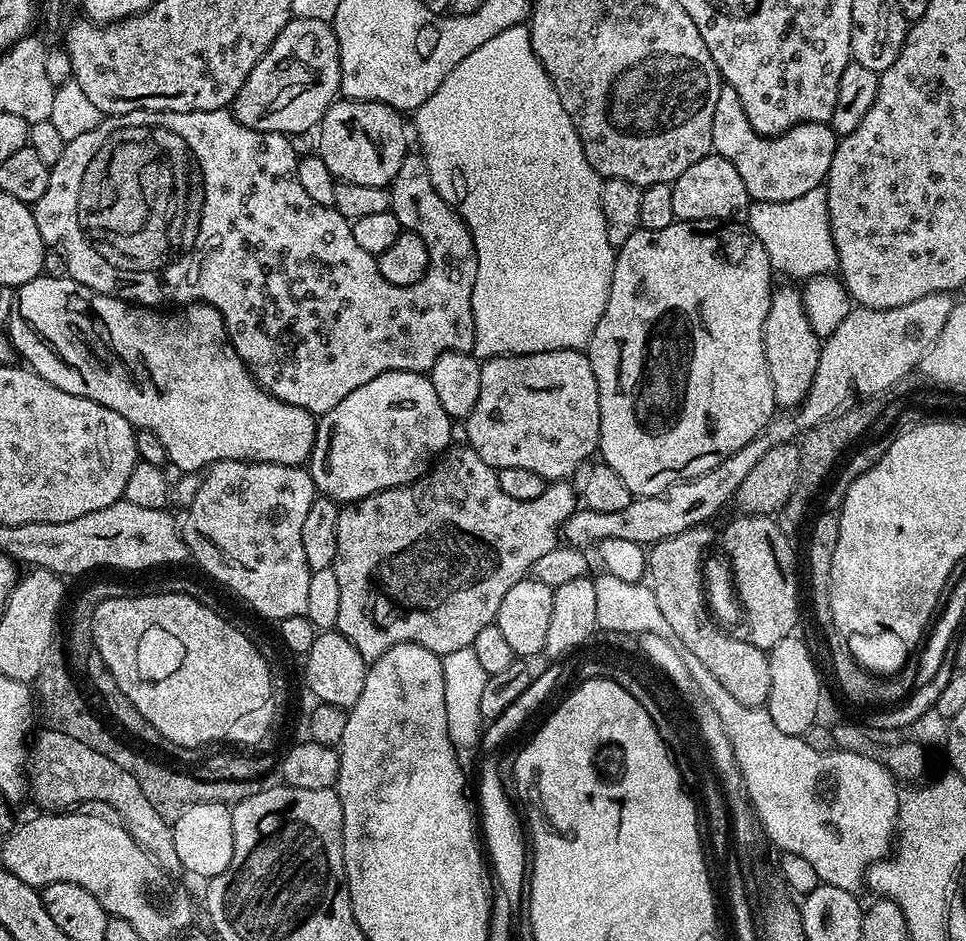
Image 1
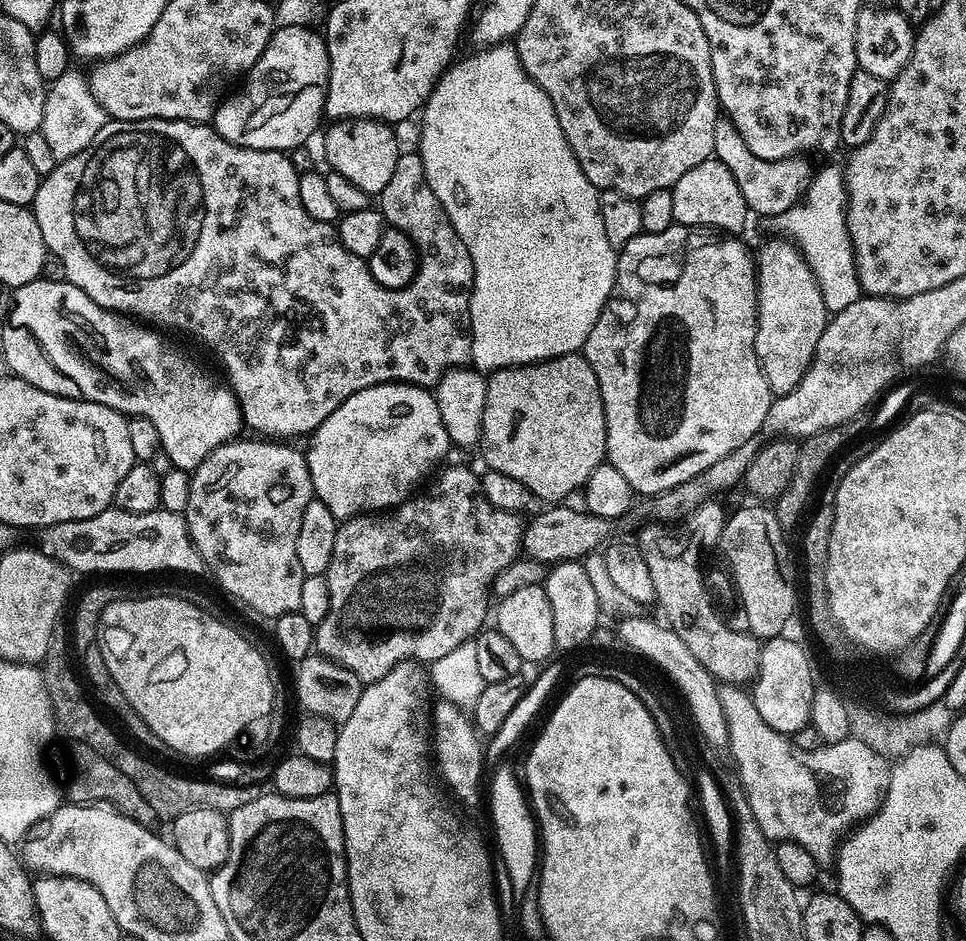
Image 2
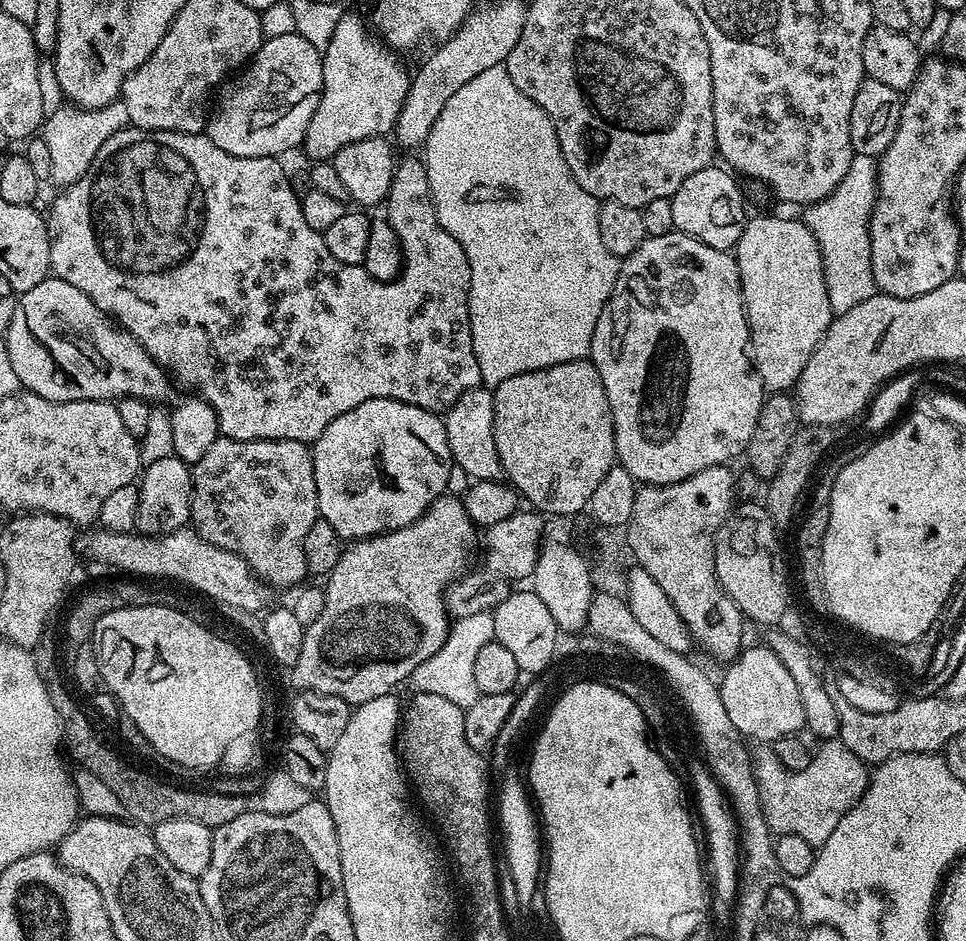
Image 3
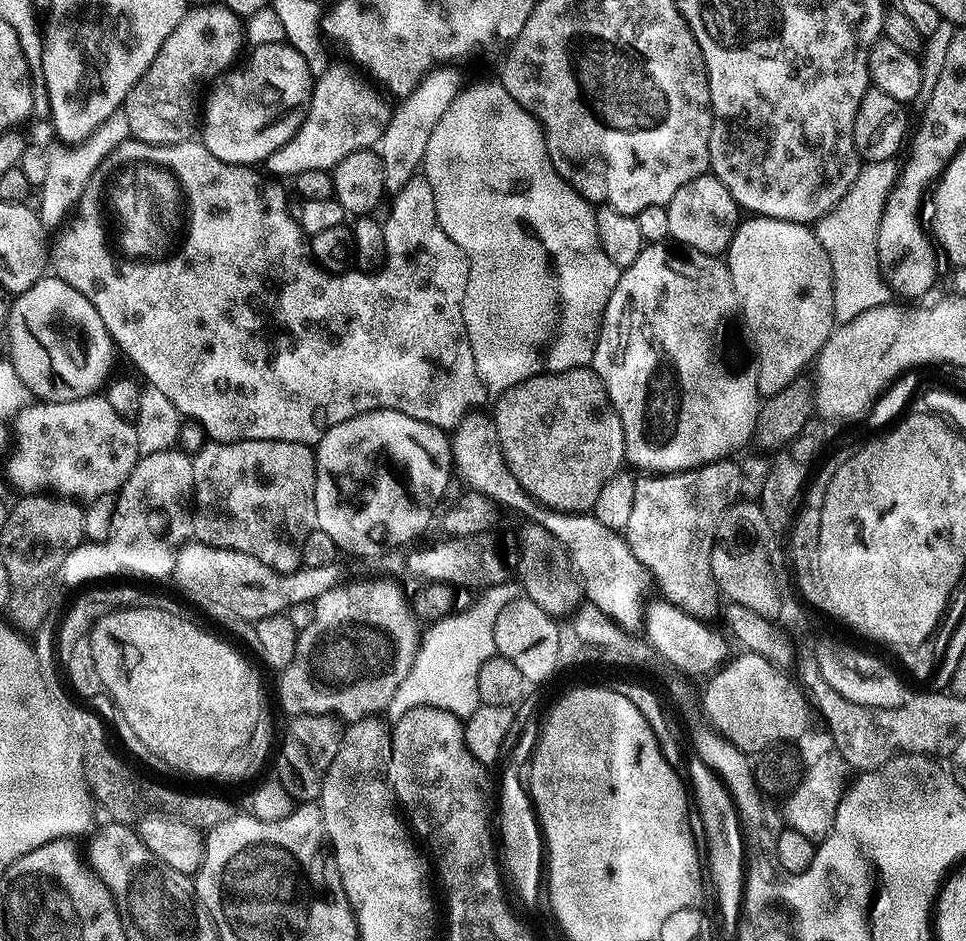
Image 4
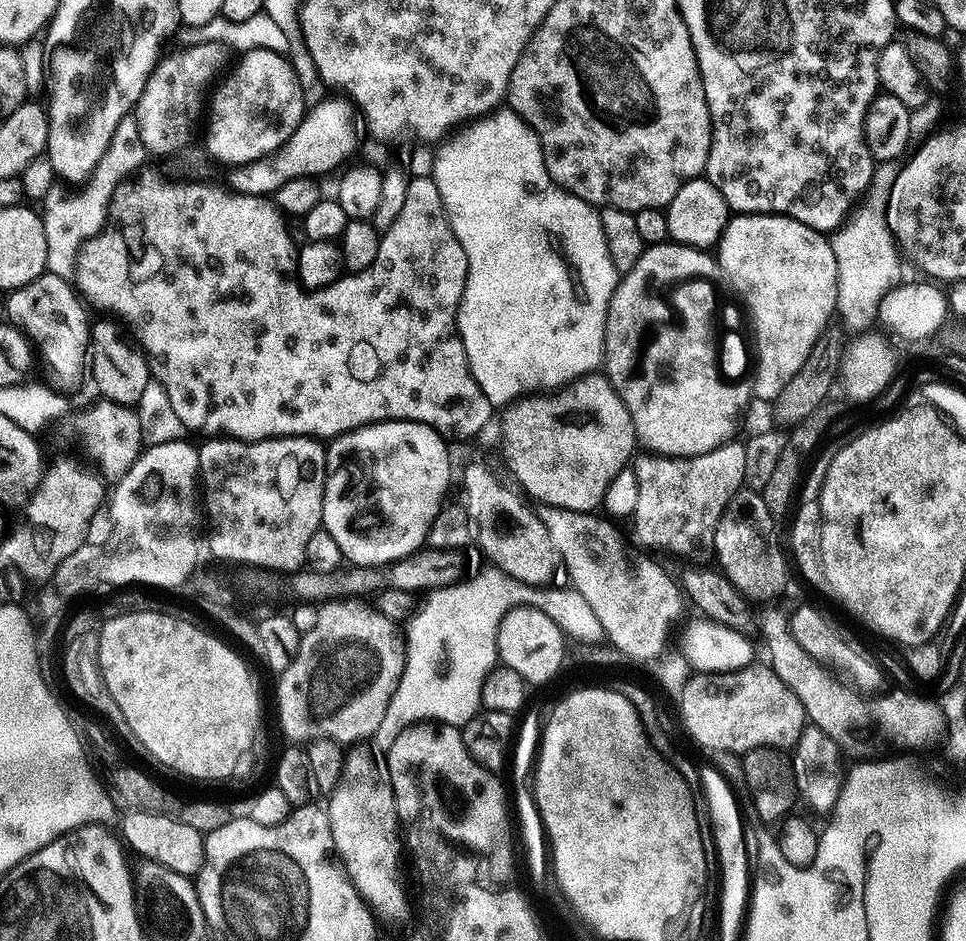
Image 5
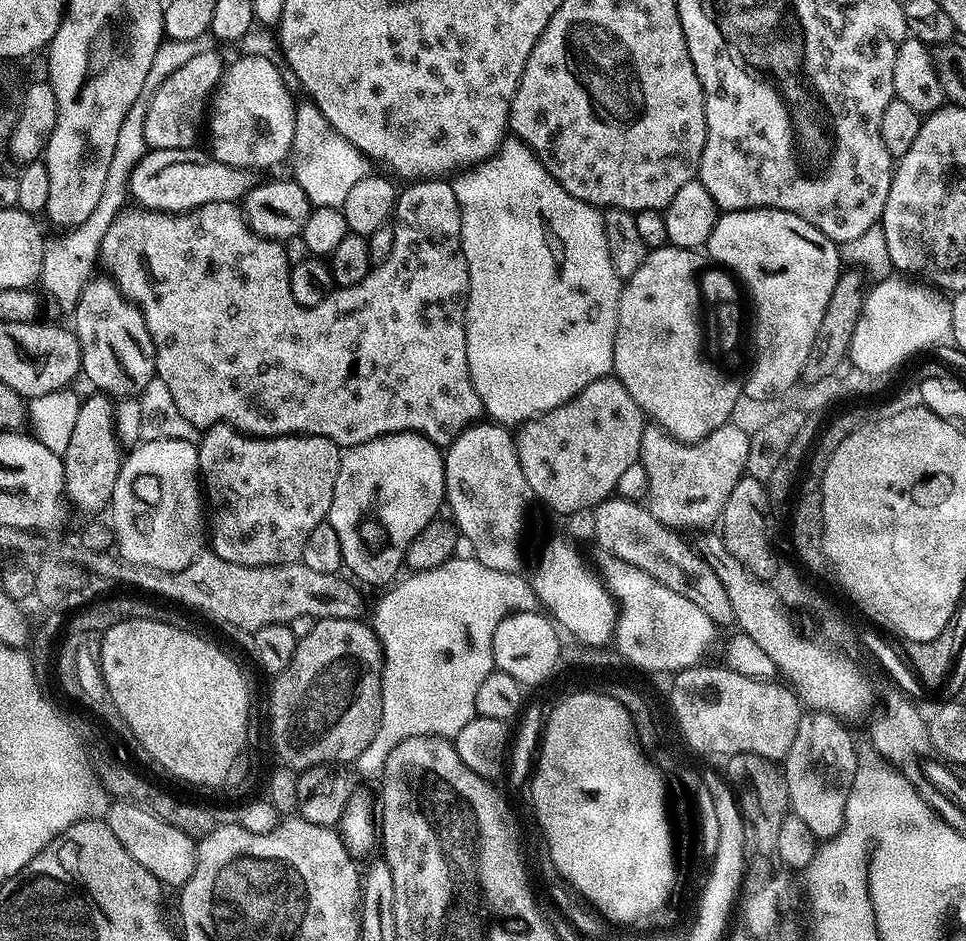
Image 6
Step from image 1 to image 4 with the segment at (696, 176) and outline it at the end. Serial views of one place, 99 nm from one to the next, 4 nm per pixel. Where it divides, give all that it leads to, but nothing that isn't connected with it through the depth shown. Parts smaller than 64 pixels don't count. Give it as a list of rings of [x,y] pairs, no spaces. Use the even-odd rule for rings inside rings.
[[[705,174],[686,182],[666,205],[670,218],[670,237],[677,244],[702,250],[711,256],[720,256],[732,241],[736,226],[742,219],[742,209],[734,202],[730,190],[718,182],[718,178]]]

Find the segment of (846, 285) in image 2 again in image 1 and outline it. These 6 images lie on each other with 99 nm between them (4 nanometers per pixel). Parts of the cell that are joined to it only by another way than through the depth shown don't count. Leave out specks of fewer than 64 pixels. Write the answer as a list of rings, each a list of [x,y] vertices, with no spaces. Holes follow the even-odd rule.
[[[821,186],[790,202],[752,200],[748,206],[746,227],[762,242],[762,250],[772,263],[773,273],[785,272],[788,276],[826,276],[838,268],[838,254],[830,230],[828,217],[828,190]]]

